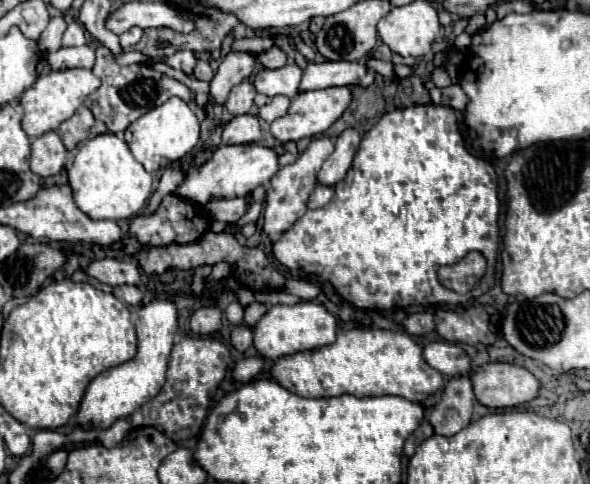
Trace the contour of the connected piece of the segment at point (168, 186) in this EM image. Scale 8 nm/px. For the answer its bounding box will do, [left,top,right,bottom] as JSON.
[144,169,184,215]

